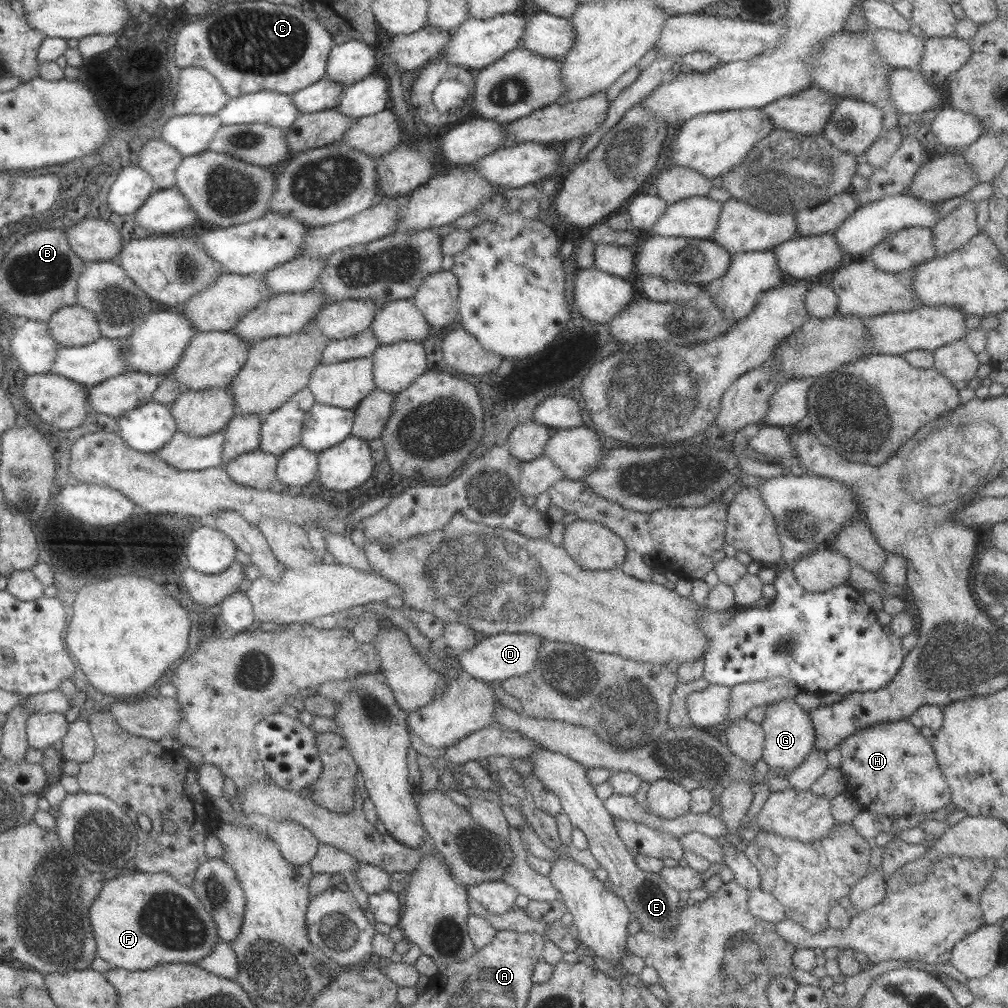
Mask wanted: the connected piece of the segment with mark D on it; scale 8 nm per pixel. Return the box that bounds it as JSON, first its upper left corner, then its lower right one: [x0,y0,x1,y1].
[457,632,543,682]

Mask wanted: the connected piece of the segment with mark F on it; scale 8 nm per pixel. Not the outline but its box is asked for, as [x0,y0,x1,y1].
[88,870,221,971]

